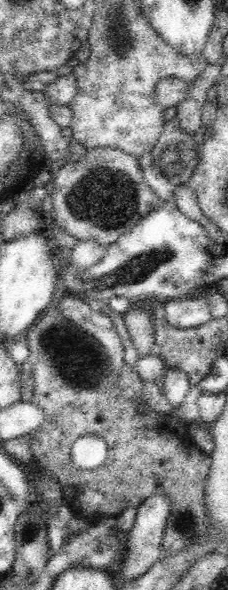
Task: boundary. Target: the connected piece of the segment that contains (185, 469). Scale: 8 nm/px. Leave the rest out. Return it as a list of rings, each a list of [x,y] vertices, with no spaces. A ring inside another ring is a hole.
[[[50,308],[44,309],[44,312],[40,314],[40,318],[38,318],[38,322],[34,322],[34,326],[30,326],[30,330],[28,330],[28,348],[30,354],[27,360],[33,367],[33,398],[31,404],[40,408],[44,412],[45,417],[45,421],[38,426],[36,431],[30,434],[30,452],[32,452],[32,458],[34,458],[45,471],[52,473],[53,477],[62,485],[63,491],[61,500],[71,509],[71,513],[76,517],[82,518],[86,518],[89,515],[96,518],[101,516],[119,516],[128,507],[138,508],[142,505],[142,502],[146,502],[146,498],[150,495],[154,493],[162,494],[170,502],[170,515],[166,523],[161,546],[163,554],[172,554],[172,552],[176,552],[176,550],[182,550],[182,548],[186,548],[186,546],[198,542],[198,540],[206,534],[206,530],[208,530],[209,519],[207,518],[207,509],[204,501],[204,486],[206,486],[211,458],[209,454],[205,454],[197,446],[192,436],[190,436],[189,424],[178,421],[172,414],[157,414],[143,399],[136,402],[138,399],[126,399],[122,397],[122,390],[120,390],[120,385],[118,385],[120,371],[114,371],[114,367],[110,365],[104,347],[91,334],[84,332],[84,330],[80,330],[78,326],[74,326],[74,324],[70,324],[70,322],[66,322],[66,318],[60,316],[60,312],[56,312],[56,310],[50,310]],[[87,435],[95,435],[104,438],[104,441],[108,444],[108,458],[105,464],[94,470],[86,470],[85,468],[77,467],[71,459],[71,450],[74,442],[76,442],[78,438]]]

